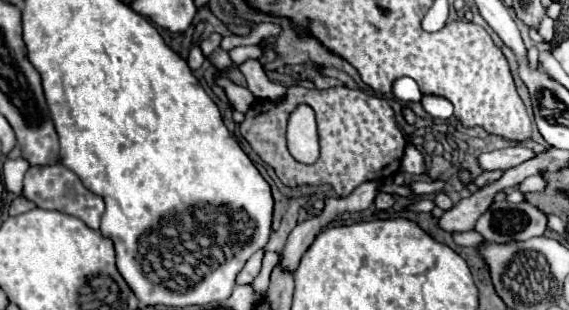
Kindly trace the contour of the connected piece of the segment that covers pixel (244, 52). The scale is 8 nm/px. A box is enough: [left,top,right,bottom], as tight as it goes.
[228,46,262,66]

